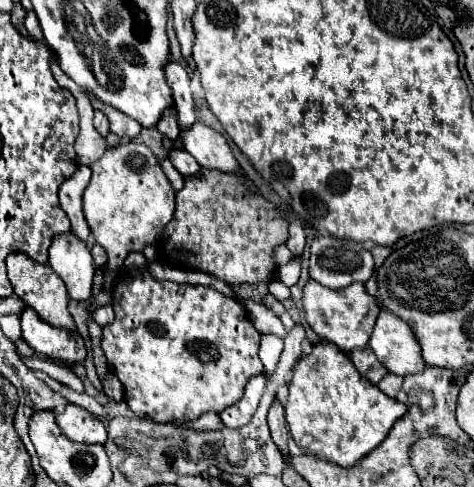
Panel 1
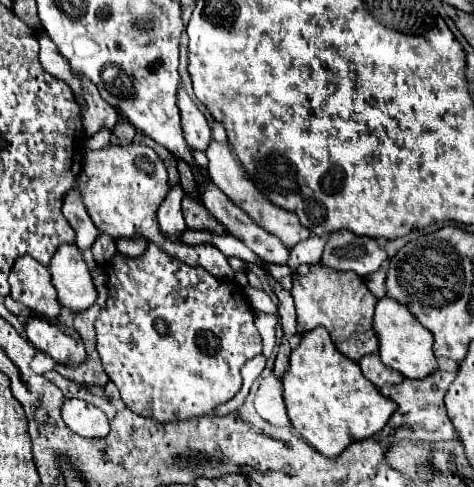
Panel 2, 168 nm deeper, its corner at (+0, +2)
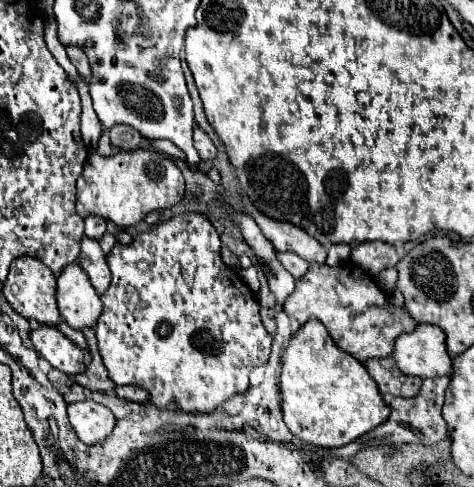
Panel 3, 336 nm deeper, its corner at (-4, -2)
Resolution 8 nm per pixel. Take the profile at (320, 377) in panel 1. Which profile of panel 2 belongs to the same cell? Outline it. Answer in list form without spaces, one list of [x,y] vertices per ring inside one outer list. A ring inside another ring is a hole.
[[[314,328],[302,336],[302,342],[290,354],[290,368],[282,376],[282,386],[284,402],[294,430],[302,434],[308,440],[308,444],[312,444],[326,458],[338,458],[352,442],[360,442],[378,434],[398,408],[390,398],[382,396],[370,380],[364,380],[364,374],[360,372],[354,360],[346,358],[336,350],[324,328]]]

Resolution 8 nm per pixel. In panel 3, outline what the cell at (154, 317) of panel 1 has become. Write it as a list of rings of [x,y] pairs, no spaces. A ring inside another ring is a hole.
[[[192,212],[192,214],[180,214],[172,220],[160,222],[156,224],[152,230],[146,230],[142,234],[138,234],[132,244],[124,246],[120,242],[114,244],[114,248],[110,250],[110,254],[106,256],[108,268],[112,272],[112,282],[108,286],[108,290],[100,296],[104,302],[104,312],[96,324],[96,338],[98,338],[98,350],[102,356],[104,366],[110,372],[110,380],[118,386],[124,384],[134,384],[140,386],[144,390],[150,392],[150,404],[160,408],[160,410],[182,410],[182,412],[194,412],[194,414],[204,414],[204,412],[212,412],[220,402],[228,400],[234,394],[246,392],[250,386],[248,374],[254,366],[260,366],[268,360],[270,356],[270,344],[272,344],[272,336],[270,332],[264,328],[262,318],[260,318],[260,304],[254,298],[252,290],[242,282],[242,278],[224,264],[222,256],[220,256],[220,236],[216,232],[216,228],[210,224],[210,220],[204,214]]]

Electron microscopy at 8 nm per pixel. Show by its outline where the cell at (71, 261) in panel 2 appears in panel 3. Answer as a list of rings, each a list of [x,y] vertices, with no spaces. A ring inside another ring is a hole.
[[[78,262],[68,264],[58,276],[56,300],[62,318],[74,330],[96,326],[96,320],[102,314],[102,300]]]

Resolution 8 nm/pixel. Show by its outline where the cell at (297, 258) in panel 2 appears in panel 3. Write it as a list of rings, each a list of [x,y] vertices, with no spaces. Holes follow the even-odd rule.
[[[333,244],[328,250],[328,266],[339,266],[350,261],[352,247],[347,244]]]

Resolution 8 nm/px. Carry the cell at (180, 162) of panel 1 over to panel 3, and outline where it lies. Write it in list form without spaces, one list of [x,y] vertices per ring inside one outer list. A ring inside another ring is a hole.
[[[278,252],[280,256],[280,262],[284,264],[284,268],[294,276],[294,278],[302,278],[308,270],[308,262],[300,260],[300,256],[296,254],[290,254],[290,252]]]

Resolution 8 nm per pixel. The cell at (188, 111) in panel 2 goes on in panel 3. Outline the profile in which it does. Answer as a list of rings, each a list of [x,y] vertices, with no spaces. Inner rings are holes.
[[[194,128],[194,148],[200,154],[200,160],[212,160],[216,158],[216,148],[212,144],[212,140],[208,138],[208,134],[204,130]]]

